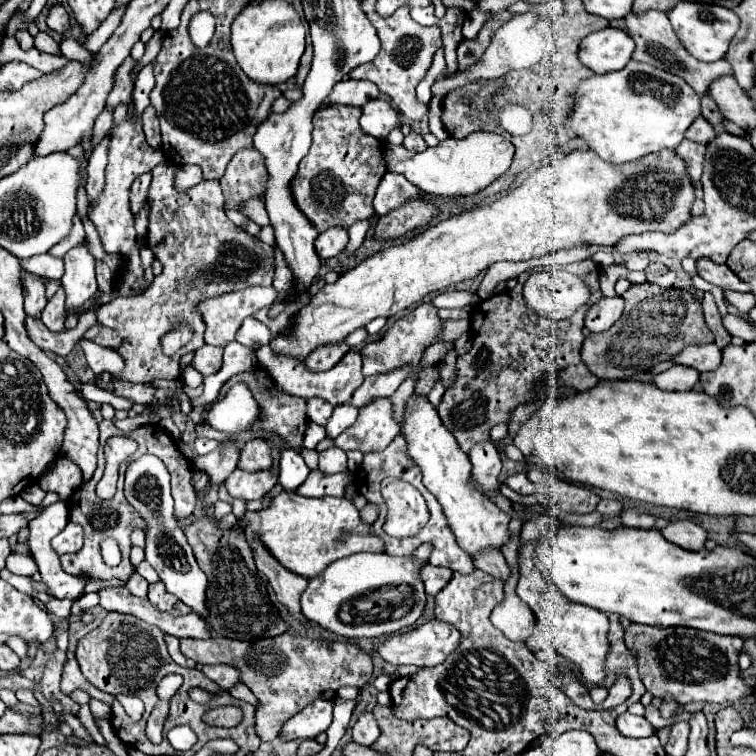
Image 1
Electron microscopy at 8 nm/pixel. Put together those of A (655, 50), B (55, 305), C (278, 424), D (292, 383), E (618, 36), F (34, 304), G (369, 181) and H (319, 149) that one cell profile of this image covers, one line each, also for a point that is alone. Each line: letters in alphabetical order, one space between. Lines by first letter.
A
B
C
D
E
F
G H

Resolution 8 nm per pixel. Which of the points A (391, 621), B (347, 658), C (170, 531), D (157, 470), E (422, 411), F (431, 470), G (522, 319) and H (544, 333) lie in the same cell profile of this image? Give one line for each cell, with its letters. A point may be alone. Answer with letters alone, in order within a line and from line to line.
A
B
C D
E F
G H

